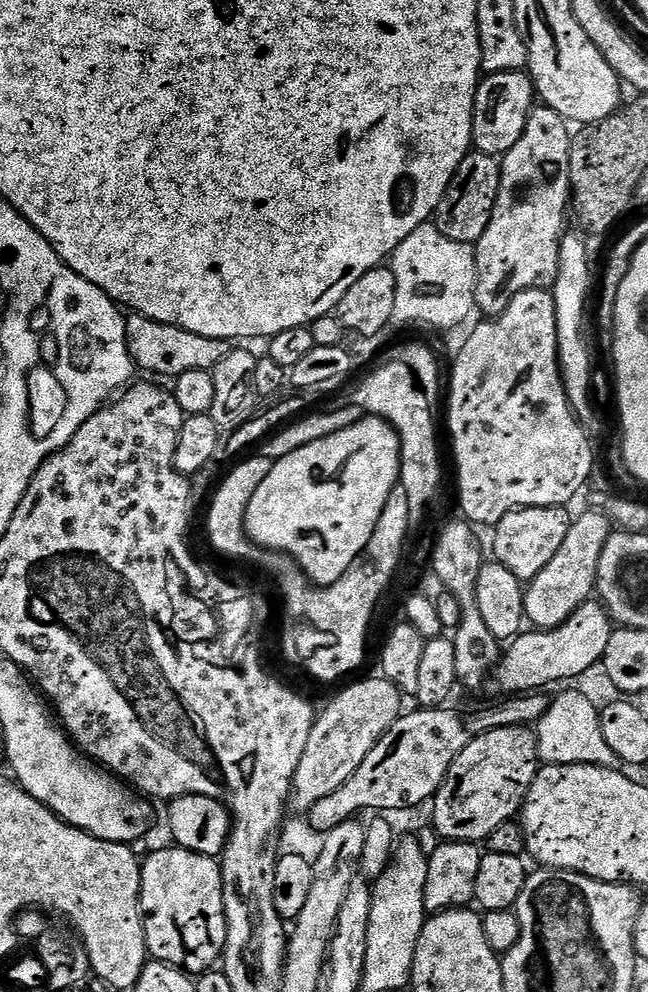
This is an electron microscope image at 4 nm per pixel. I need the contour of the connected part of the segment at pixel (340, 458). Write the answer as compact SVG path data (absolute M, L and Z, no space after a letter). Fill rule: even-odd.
M365 415L364 419L356 422L354 426L350 426L346 430L340 430L338 434L318 438L318 442L310 442L310 446L302 446L302 450L294 450L294 454L286 454L286 458L275 461L270 474L266 474L266 478L262 478L262 486L258 486L258 490L254 490L254 498L250 498L250 502L246 506L243 523L244 535L255 547L257 544L260 548L273 548L276 552L285 552L286 555L293 556L296 559L294 561L295 567L313 585L327 586L333 584L338 582L338 578L342 578L342 574L346 574L346 570L350 570L350 566L362 554L362 550L366 550L366 546L374 534L374 526L378 526L378 518L382 518L382 510L386 510L386 502L399 483L400 435L387 421L377 416Z

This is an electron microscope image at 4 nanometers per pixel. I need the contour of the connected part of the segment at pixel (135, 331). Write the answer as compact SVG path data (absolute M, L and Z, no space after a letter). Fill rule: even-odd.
M132 314L126 320L126 346L132 355L132 363L144 372L153 372L156 376L175 378L190 370L211 372L230 354L234 344L230 340L202 338L202 334L190 334L190 330L175 328L162 322L154 322L139 314Z

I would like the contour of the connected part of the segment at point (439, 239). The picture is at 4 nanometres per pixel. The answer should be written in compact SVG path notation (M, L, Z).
M429 222L418 226L410 238L406 238L393 250L390 257L390 267L394 278L396 279L396 297L394 298L394 314L392 315L392 324L425 324L428 328L456 328L471 312L477 311L476 306L476 249L473 245L454 242L454 238L446 238L435 226L435 223Z

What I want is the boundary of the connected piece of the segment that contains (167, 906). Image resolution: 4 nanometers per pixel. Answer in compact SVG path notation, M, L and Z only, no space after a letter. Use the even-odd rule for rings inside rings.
M179 846L160 848L143 857L140 866L140 912L144 916L144 937L148 955L161 964L172 964L189 974L203 974L221 959L226 946L227 918L224 913L224 874L213 857Z

